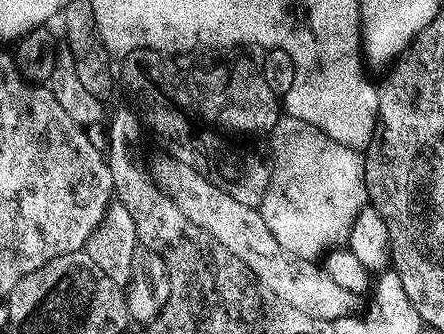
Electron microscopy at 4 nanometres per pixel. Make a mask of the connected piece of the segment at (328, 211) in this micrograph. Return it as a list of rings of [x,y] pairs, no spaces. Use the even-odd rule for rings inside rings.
[[[288,114],[278,117],[269,137],[274,159],[272,178],[267,193],[263,196],[263,204],[258,210],[270,232],[285,250],[309,259],[318,259],[333,249],[344,247],[348,243],[355,217],[368,203],[364,180],[364,155],[333,140],[307,121],[298,120]]]

